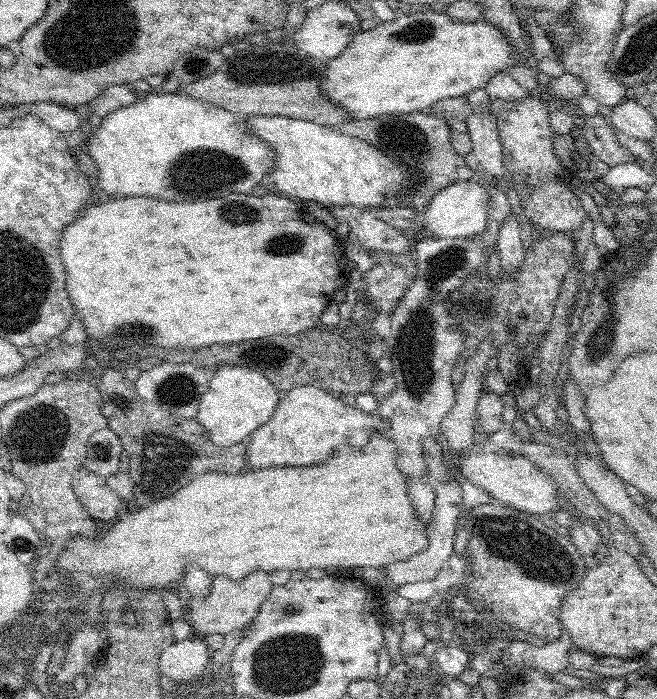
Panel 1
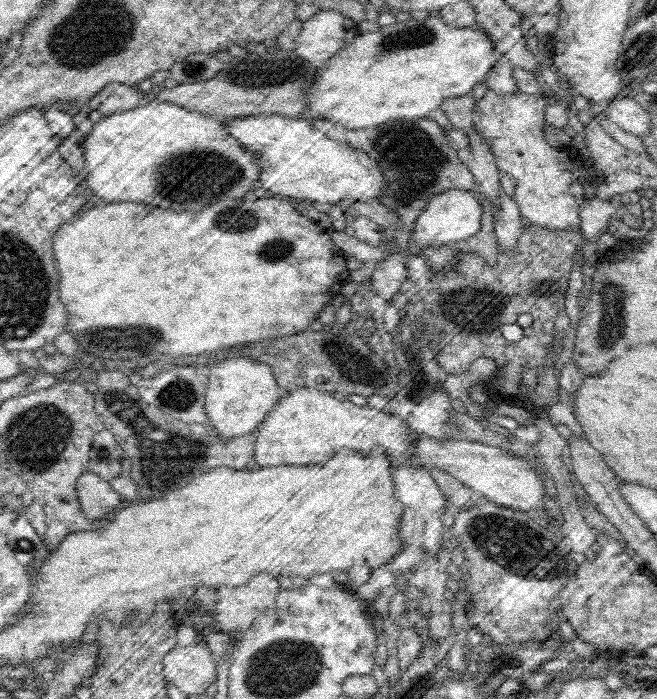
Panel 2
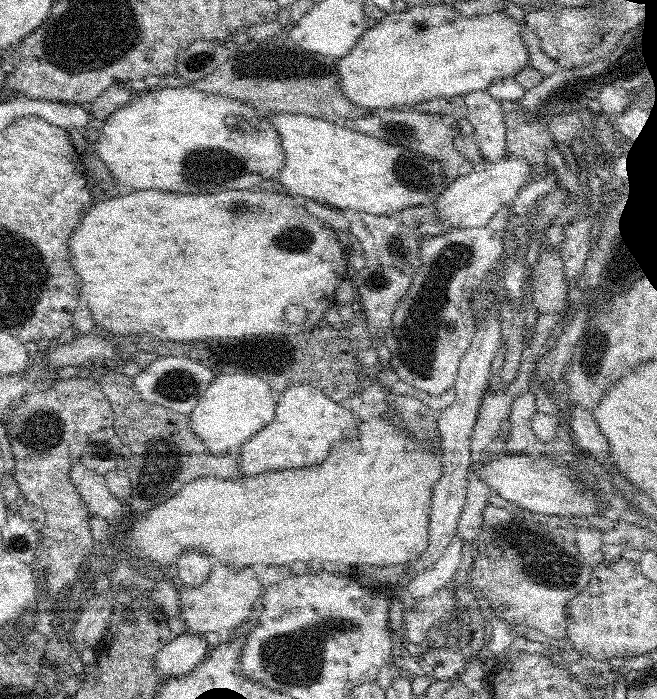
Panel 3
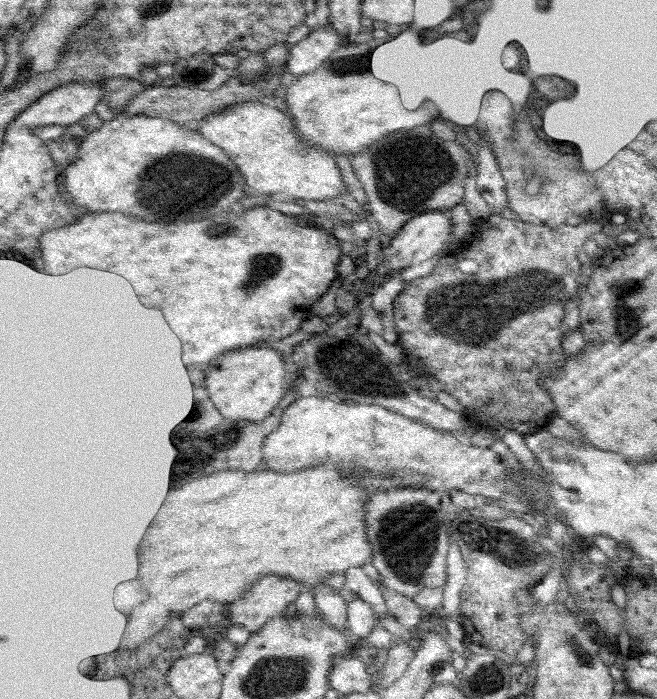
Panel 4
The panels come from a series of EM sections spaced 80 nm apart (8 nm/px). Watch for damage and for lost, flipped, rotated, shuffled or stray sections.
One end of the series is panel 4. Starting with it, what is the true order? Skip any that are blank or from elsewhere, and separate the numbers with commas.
4, 2, 1, 3

